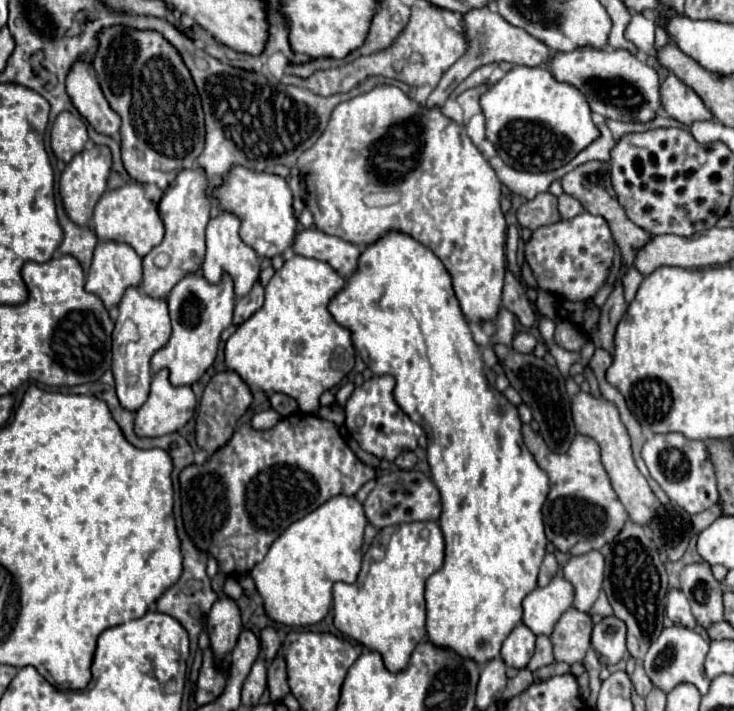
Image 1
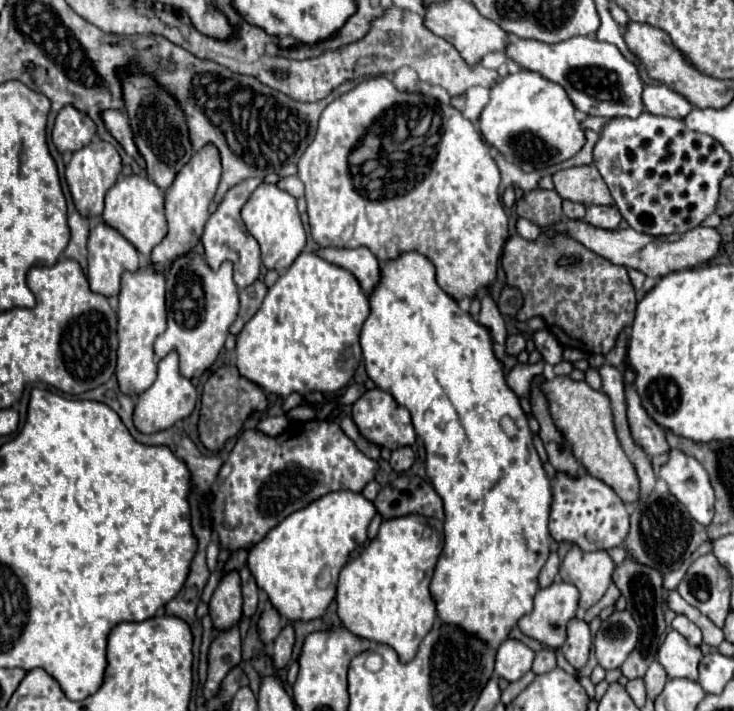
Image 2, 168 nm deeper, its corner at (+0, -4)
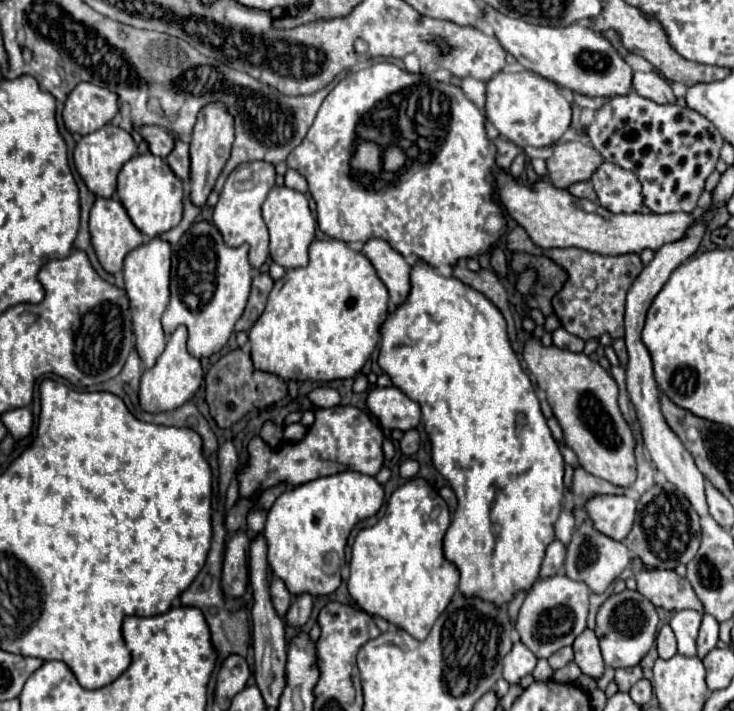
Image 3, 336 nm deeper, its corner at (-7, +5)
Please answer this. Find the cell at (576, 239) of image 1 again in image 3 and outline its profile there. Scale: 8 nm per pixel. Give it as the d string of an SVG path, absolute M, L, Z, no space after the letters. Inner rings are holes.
M604 161L592 175L592 185L600 205L610 213L634 213L642 209L640 183L632 171Z

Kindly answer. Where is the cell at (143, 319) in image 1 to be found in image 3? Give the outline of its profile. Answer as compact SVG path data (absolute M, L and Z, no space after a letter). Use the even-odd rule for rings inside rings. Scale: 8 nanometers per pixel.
M160 237L148 239L138 249L130 251L124 259L124 281L126 281L126 295L130 301L132 313L132 327L136 333L136 351L144 363L144 367L156 365L156 357L164 351L166 335L162 331L160 319L164 309L170 301L170 245Z

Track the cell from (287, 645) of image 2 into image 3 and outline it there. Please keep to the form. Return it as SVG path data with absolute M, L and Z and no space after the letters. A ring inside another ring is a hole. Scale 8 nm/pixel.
M298 595L292 601L292 607L286 613L286 623L290 627L304 627L312 613L312 595Z

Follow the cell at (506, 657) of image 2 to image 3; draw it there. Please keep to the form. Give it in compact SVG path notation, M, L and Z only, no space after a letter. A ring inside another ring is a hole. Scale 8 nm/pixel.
M516 639L512 651L504 657L504 679L510 685L516 685L524 675L532 673L536 661L538 661L536 655L520 639Z

